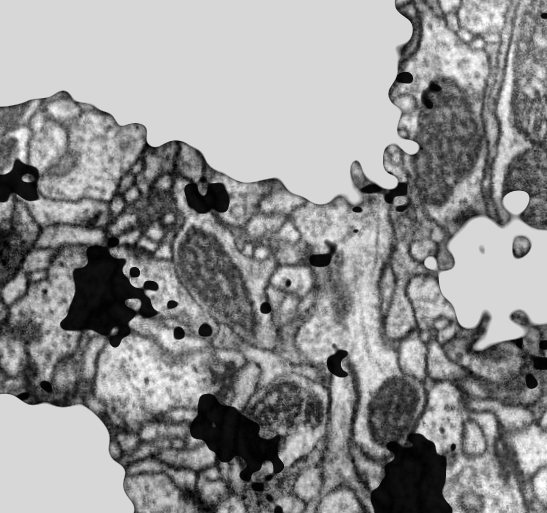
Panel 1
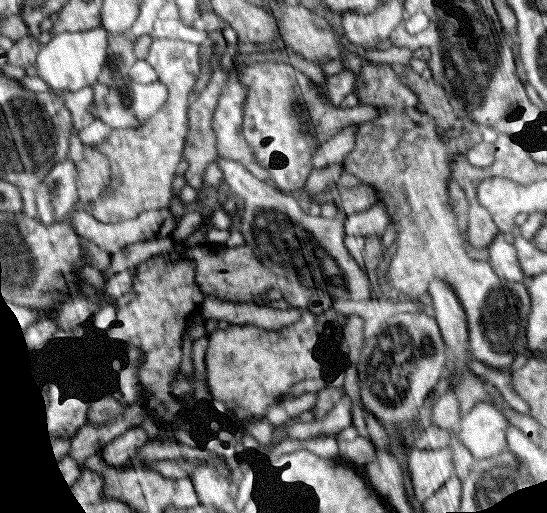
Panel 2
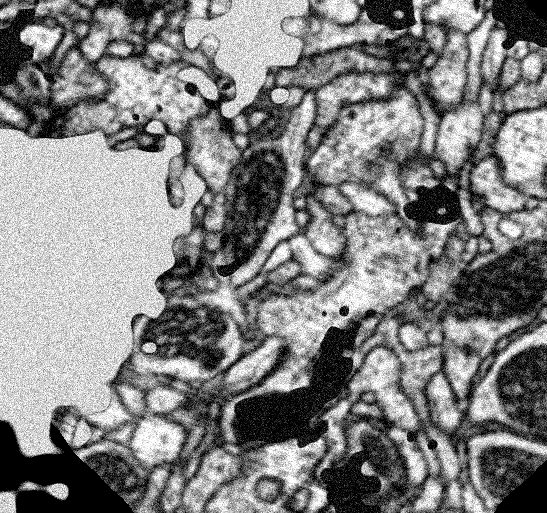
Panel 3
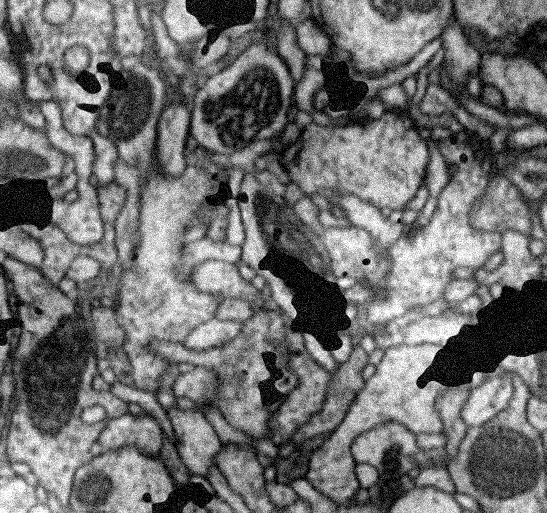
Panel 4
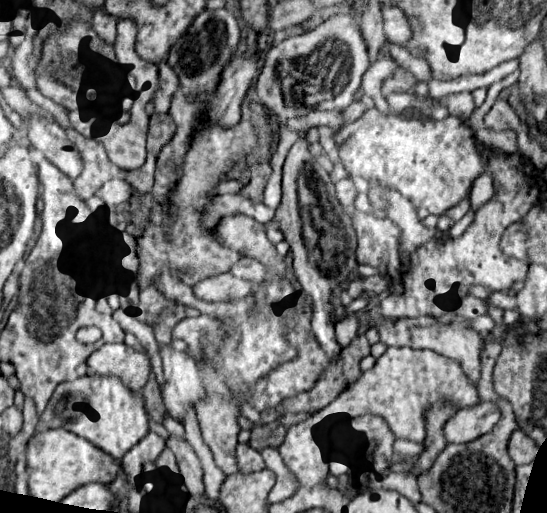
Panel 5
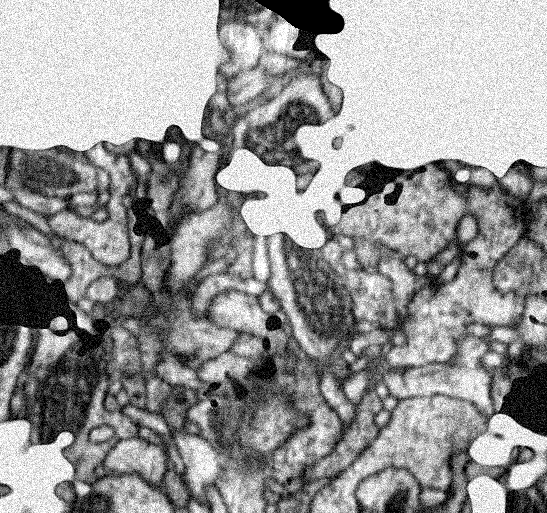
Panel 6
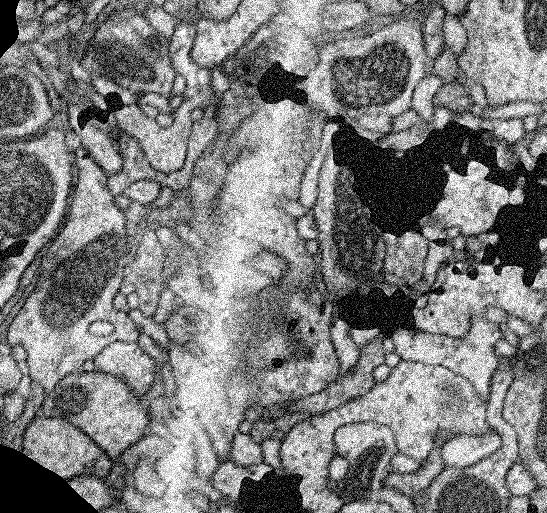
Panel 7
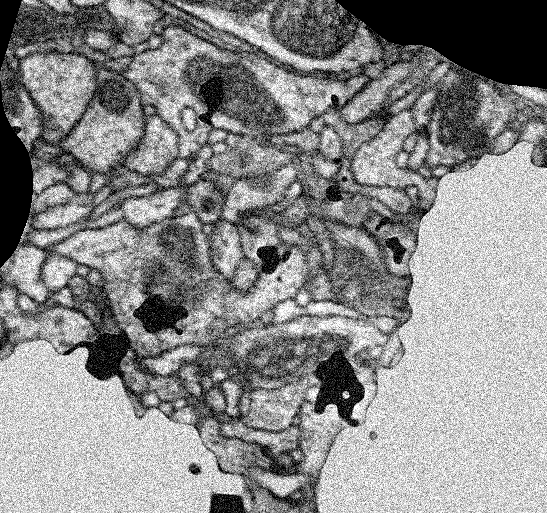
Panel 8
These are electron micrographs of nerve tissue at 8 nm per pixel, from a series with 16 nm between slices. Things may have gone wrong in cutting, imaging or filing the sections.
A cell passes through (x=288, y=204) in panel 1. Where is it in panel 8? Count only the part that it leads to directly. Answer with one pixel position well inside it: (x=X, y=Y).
(x=226, y=255)

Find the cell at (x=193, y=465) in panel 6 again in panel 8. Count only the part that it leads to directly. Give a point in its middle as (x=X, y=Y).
(x=141, y=212)

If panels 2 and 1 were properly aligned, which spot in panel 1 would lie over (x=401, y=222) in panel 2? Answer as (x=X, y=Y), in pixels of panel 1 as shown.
(x=326, y=288)

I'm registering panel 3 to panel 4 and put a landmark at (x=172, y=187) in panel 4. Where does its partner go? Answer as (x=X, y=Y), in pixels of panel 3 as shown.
(x=293, y=331)

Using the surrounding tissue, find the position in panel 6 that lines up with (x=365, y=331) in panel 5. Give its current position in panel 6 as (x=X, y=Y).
(x=375, y=387)

